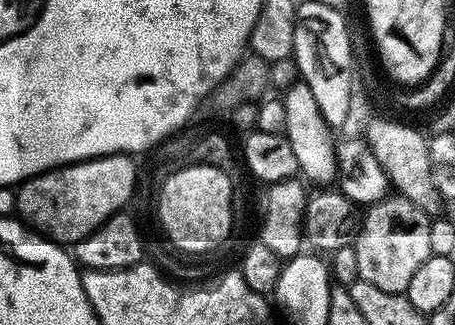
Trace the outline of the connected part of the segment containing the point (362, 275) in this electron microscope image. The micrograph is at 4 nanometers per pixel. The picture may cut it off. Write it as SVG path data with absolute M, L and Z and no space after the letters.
M388 195L374 205L366 206L364 213L354 240L359 280L373 283L373 287L381 287L381 291L406 293L417 267L433 255L429 247L432 218L428 210L404 197Z

